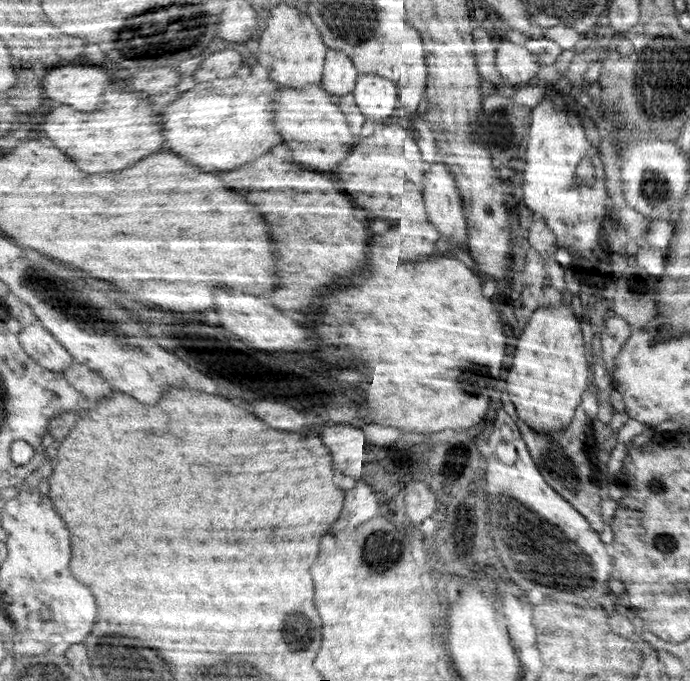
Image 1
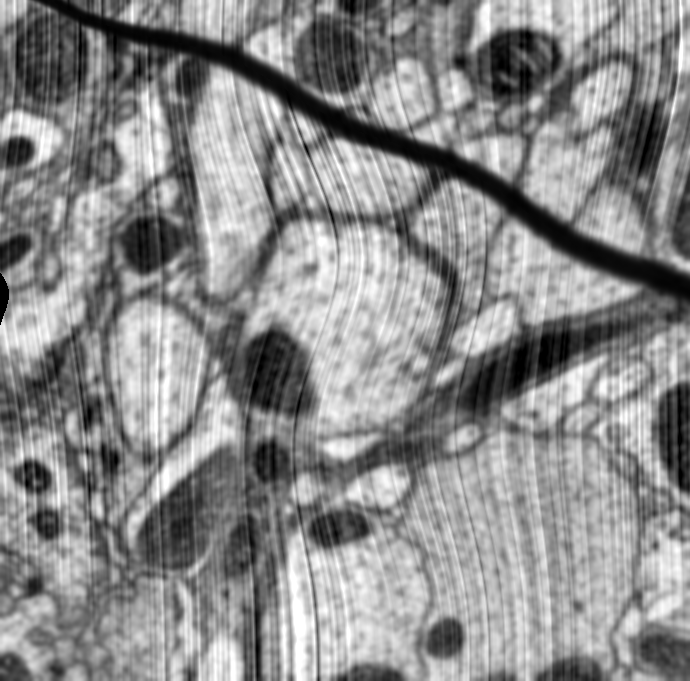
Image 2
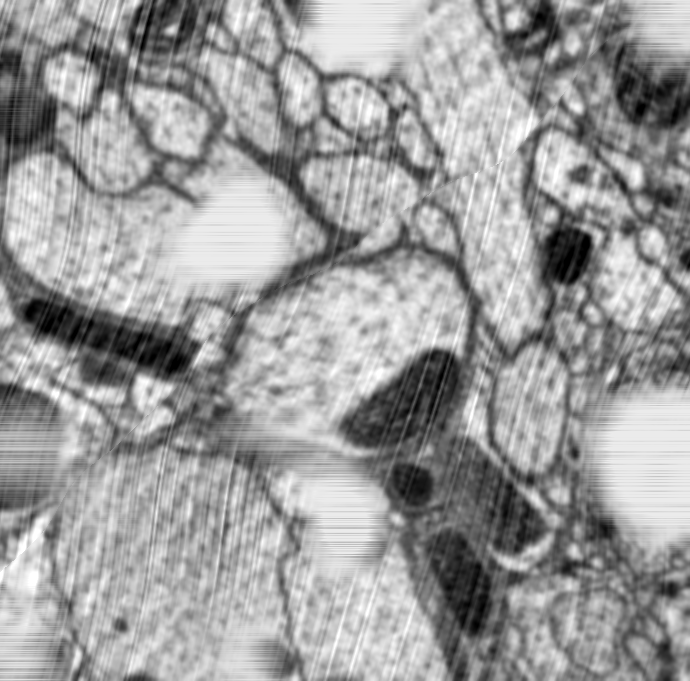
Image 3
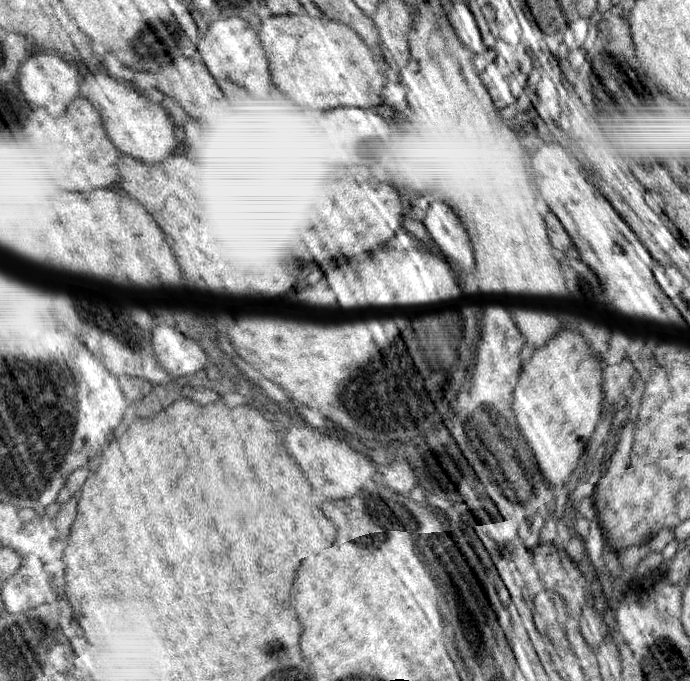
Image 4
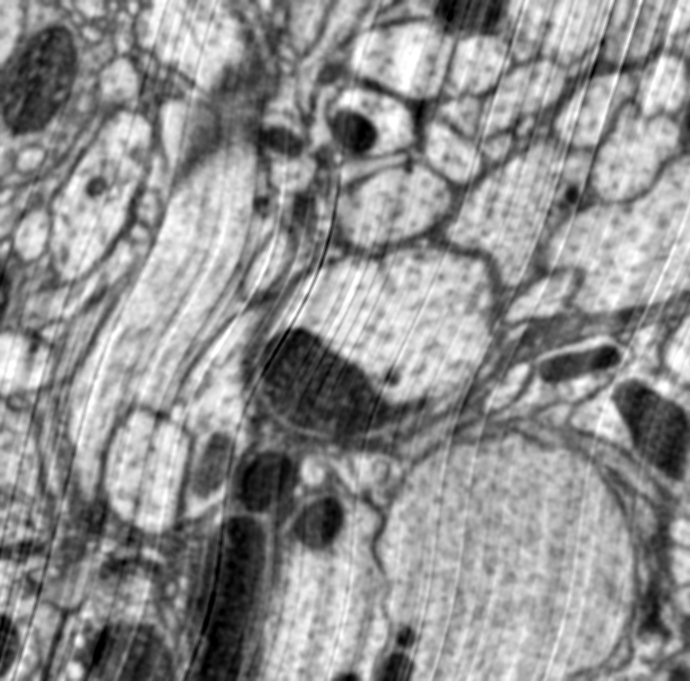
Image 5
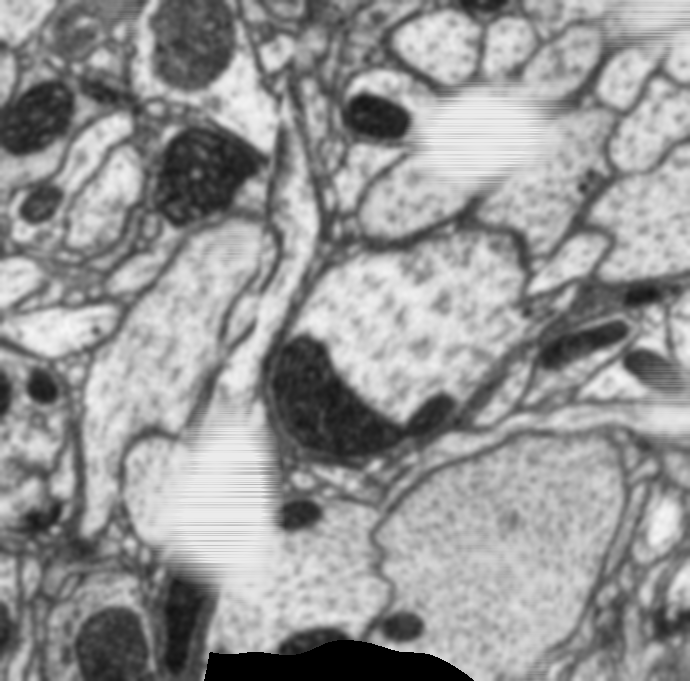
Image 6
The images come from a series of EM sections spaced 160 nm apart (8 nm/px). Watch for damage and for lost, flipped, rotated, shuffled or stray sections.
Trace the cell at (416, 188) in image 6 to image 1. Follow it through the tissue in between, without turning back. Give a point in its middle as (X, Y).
(389, 175)

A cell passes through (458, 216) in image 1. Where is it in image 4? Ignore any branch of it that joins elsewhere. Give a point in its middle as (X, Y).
(445, 231)

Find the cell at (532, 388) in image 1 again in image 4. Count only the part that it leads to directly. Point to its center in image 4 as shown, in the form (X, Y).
(558, 391)

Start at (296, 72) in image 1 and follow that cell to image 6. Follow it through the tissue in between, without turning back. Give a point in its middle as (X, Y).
(509, 42)

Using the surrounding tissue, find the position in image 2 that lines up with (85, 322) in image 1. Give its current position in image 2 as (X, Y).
(590, 359)

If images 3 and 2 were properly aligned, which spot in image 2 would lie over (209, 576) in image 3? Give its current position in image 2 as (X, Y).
(496, 562)

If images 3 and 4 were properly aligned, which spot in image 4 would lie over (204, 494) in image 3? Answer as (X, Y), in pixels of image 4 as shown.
(235, 451)

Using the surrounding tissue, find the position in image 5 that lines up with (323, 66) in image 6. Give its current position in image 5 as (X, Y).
(317, 81)

